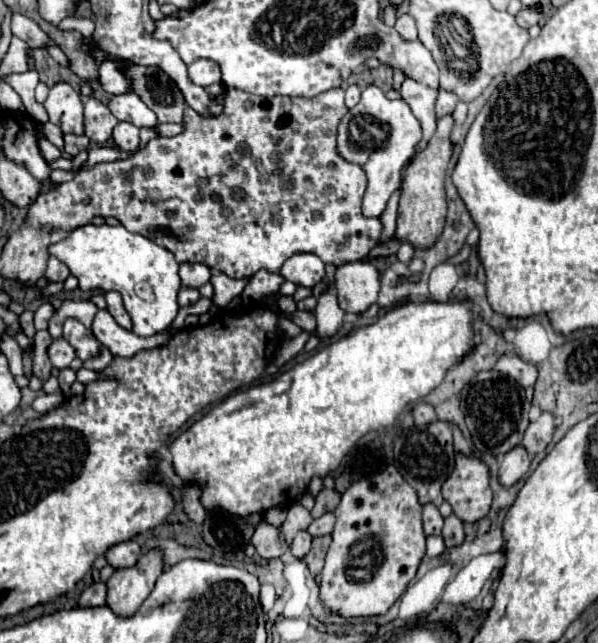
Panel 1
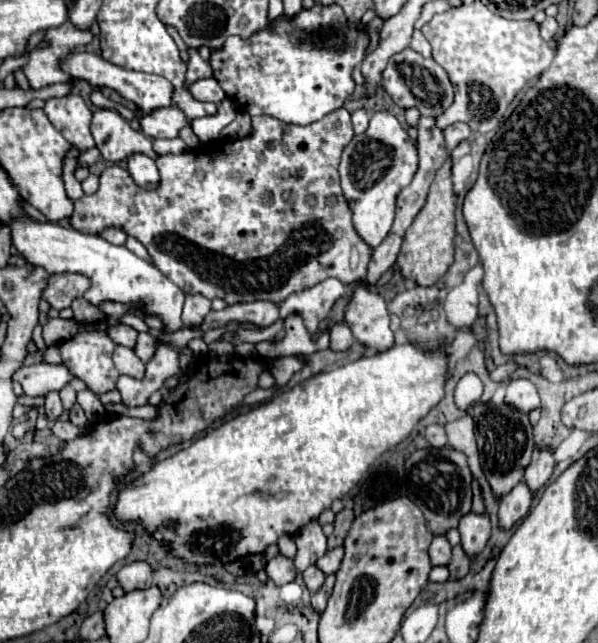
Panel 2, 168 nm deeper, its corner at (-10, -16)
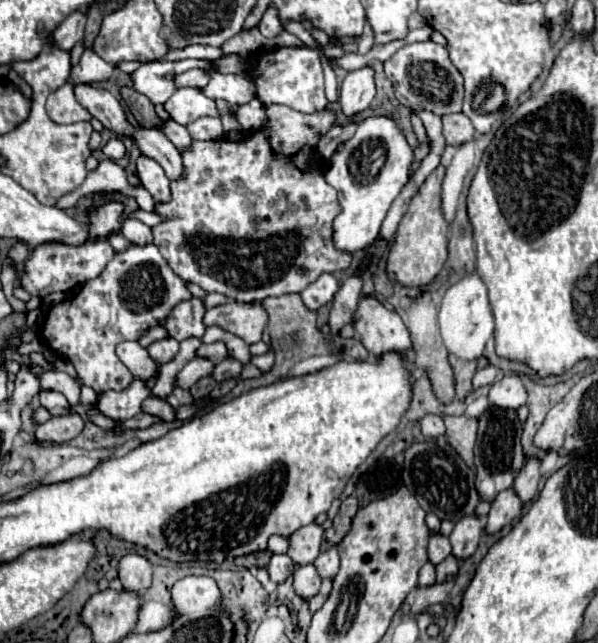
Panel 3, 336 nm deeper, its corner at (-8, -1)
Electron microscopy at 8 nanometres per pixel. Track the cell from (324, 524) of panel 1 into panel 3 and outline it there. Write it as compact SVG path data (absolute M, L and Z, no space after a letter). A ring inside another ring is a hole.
M330 547L328 551L322 551L314 561L320 577L334 577L336 571L338 571L338 563L340 561L338 561L338 549L336 547Z

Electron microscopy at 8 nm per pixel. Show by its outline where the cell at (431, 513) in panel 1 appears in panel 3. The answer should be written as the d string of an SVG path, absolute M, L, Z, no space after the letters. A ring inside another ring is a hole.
M432 533L430 535L430 543L428 543L428 557L434 565L438 565L440 561L444 561L448 555L450 555L452 547L450 547L450 541L440 535L440 533Z

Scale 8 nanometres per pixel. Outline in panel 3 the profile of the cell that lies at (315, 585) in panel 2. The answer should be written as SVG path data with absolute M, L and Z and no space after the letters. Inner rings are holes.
M300 565L294 571L294 589L300 597L310 599L312 595L316 595L320 591L320 583L322 577L318 577L318 571L314 569L314 565Z

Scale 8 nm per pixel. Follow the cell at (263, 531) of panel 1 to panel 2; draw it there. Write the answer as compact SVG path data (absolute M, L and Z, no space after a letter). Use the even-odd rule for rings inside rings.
M278 554L274 560L270 560L266 564L266 574L270 576L270 580L276 586L282 586L282 584L288 584L288 582L292 582L296 578L296 568L294 568L292 560Z

